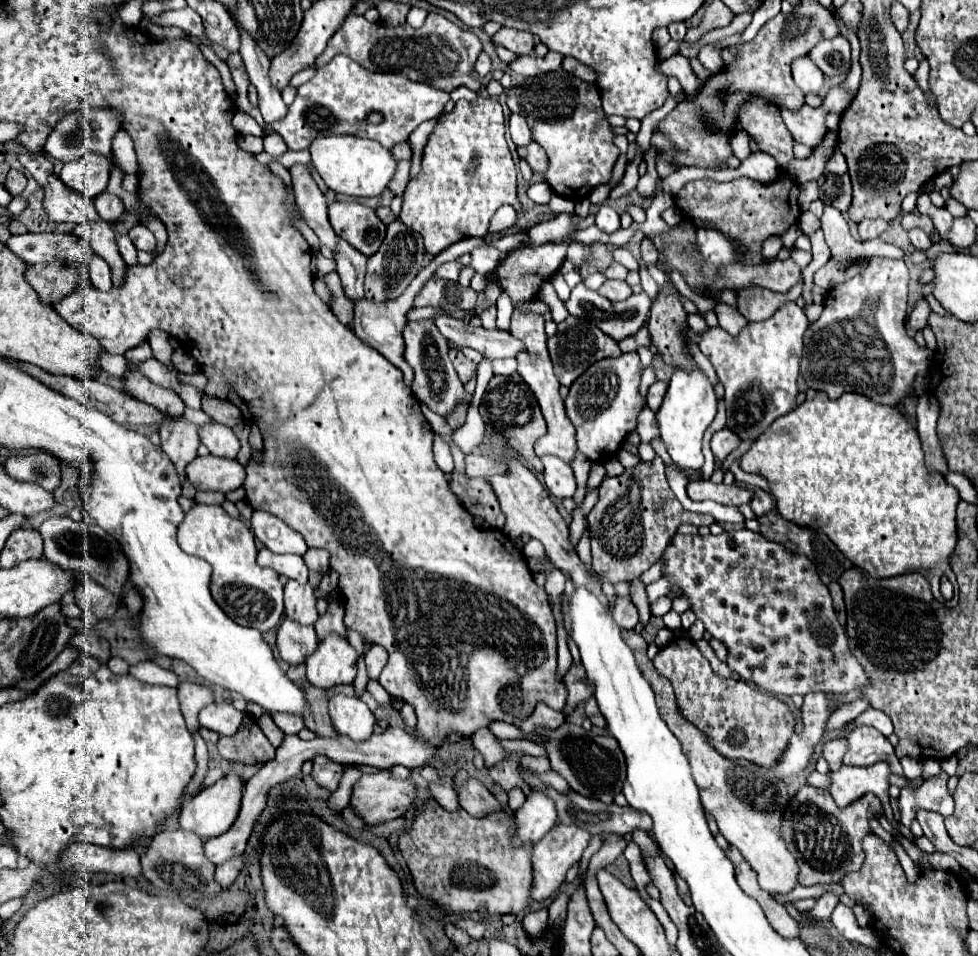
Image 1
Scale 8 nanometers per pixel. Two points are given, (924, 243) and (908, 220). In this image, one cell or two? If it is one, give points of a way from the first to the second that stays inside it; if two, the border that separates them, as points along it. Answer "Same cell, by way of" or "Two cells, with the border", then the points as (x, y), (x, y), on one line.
Two cells, with the border (908, 232), (914, 228), (923, 228), (924, 230), (929, 231), (930, 235)

